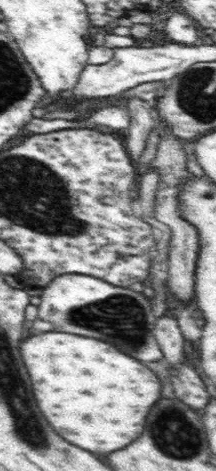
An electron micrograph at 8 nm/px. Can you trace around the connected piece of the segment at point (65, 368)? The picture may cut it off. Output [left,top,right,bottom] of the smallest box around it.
[19,331,161,453]

